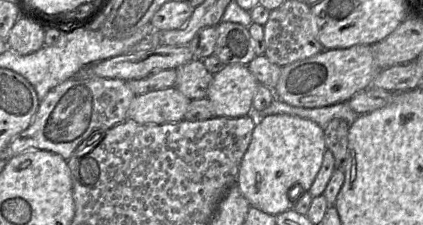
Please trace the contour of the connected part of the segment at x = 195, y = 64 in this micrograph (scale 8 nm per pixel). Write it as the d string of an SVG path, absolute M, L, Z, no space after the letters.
M193 59L176 68L177 79L175 87L188 99L202 99L207 97L208 87L213 79L204 66L202 60Z

